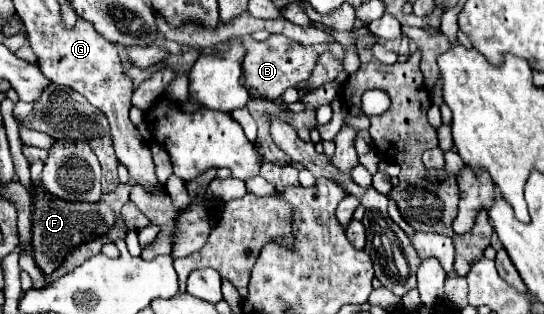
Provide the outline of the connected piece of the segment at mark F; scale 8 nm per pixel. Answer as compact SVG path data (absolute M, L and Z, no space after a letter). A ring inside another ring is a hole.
M36 188L32 202L34 202L34 206L32 206L32 212L34 212L32 244L34 244L36 264L40 266L40 270L44 274L52 274L60 266L66 252L70 252L74 246L106 234L110 230L110 226L114 224L114 212L106 202L72 204L72 202L64 202L64 200L48 196L42 188Z

